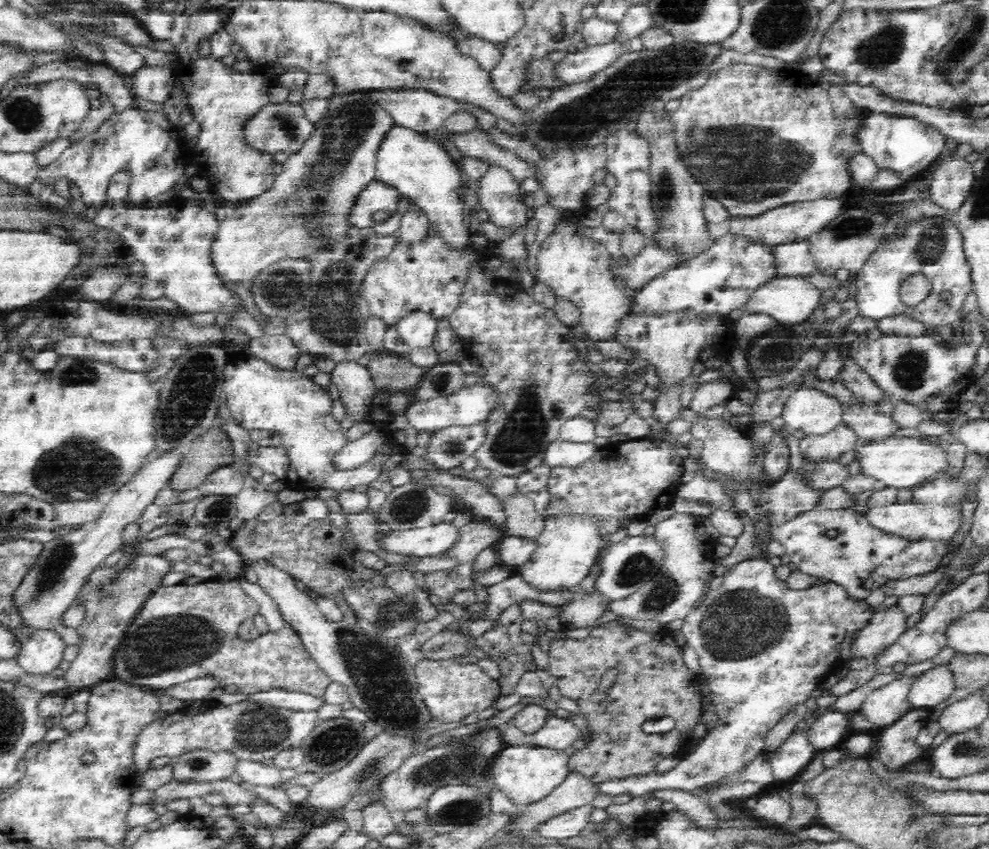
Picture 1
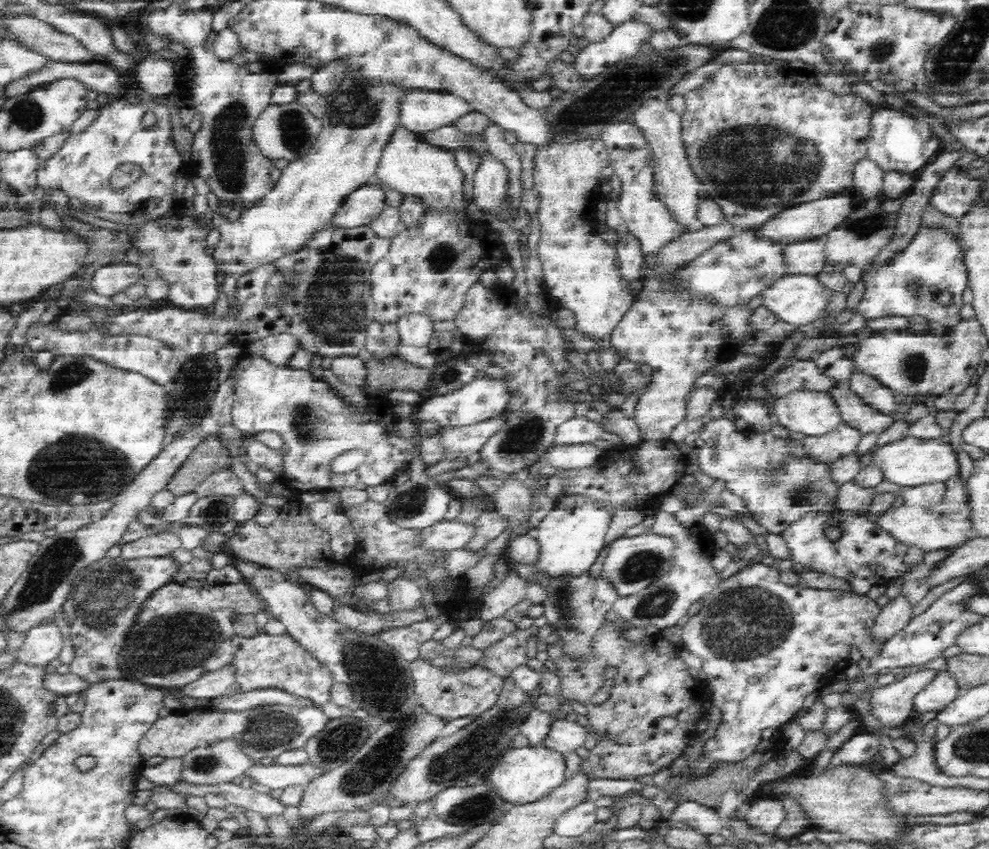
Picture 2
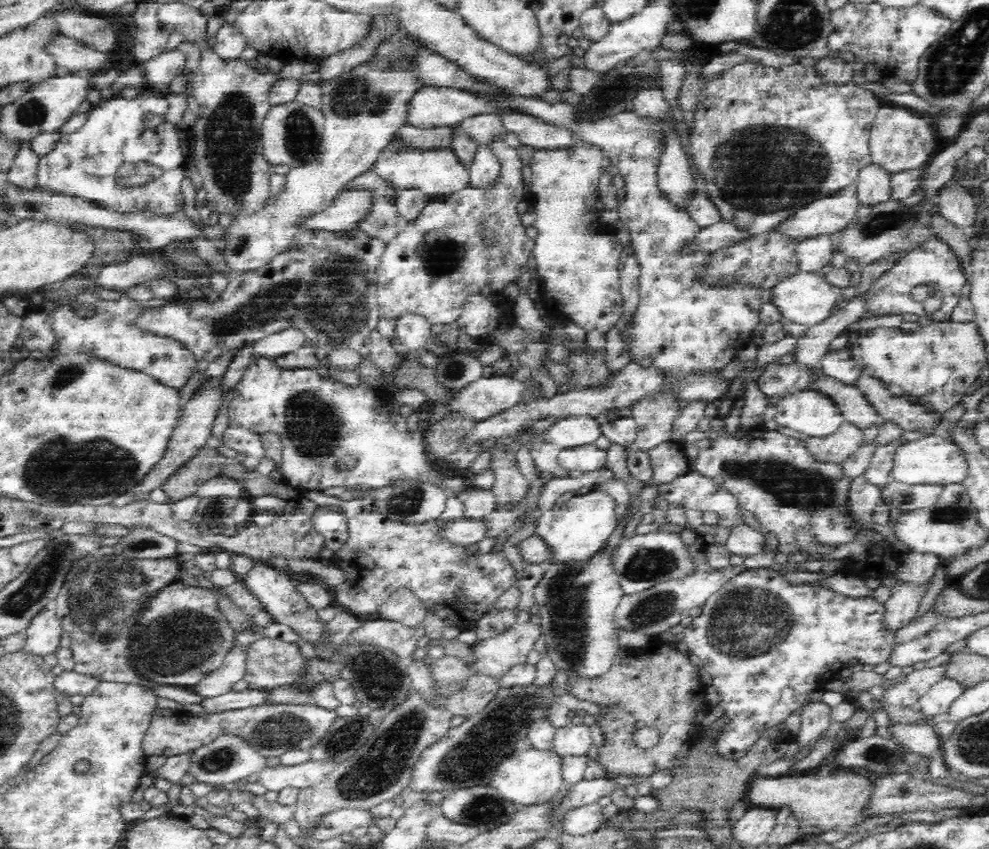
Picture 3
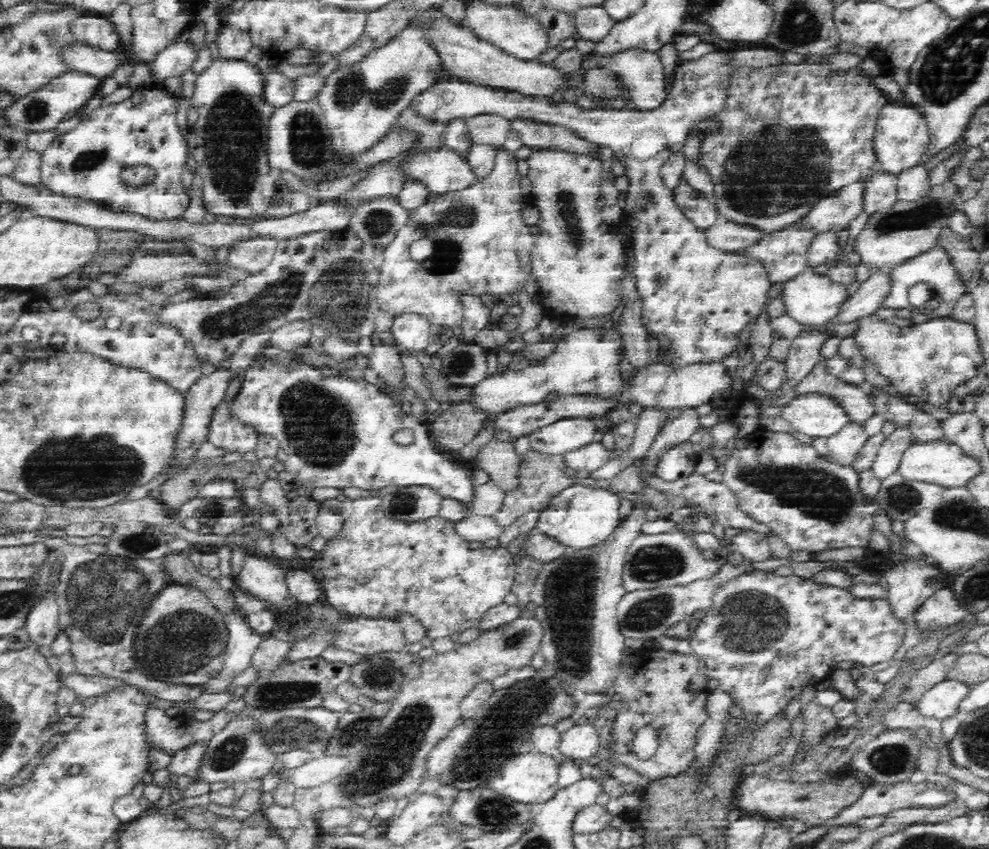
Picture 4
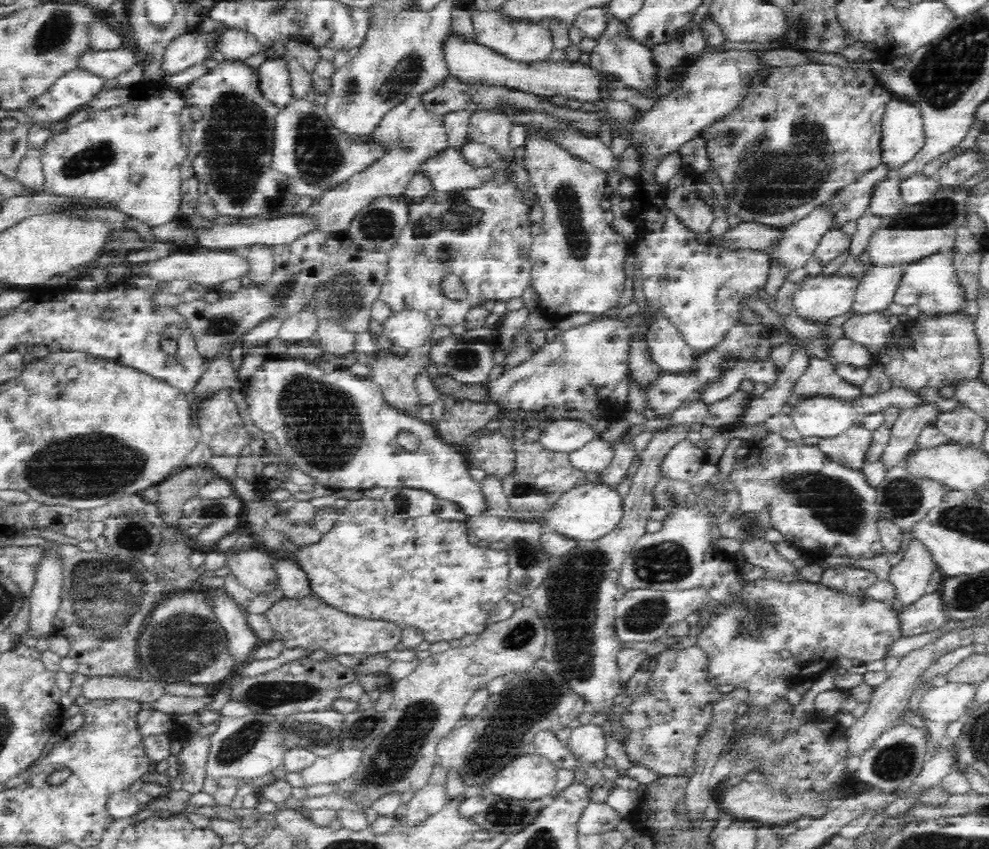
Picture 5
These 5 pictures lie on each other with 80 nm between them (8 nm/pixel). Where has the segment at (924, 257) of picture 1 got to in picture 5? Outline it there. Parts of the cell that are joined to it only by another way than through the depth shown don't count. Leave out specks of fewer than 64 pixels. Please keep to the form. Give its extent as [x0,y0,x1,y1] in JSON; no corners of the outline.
[893,253,963,315]

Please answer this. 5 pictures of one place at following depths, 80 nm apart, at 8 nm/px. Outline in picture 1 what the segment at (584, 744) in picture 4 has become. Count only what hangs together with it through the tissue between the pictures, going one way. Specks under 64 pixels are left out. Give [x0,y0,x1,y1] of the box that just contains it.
[531,713,581,751]

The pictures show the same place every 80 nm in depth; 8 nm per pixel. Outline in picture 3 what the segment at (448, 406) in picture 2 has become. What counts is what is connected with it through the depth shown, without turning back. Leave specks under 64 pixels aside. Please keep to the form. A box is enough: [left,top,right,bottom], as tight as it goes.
[444,371,542,419]

